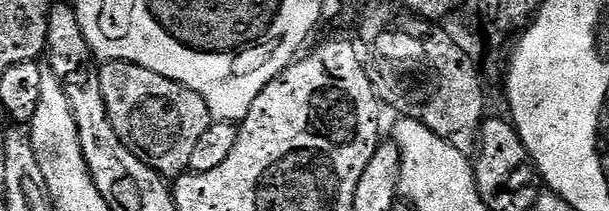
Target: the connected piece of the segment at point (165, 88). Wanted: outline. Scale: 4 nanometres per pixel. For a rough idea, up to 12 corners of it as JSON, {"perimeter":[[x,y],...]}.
{"perimeter":[[129,61],[99,66],[118,139],[182,177],[214,124],[202,95]]}

